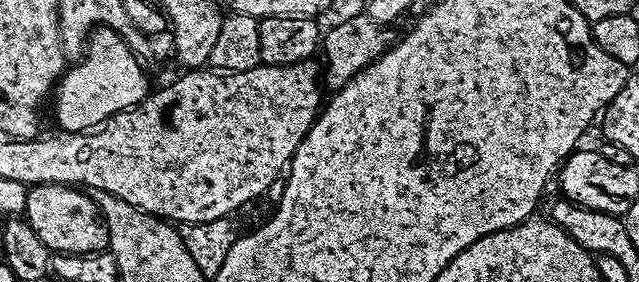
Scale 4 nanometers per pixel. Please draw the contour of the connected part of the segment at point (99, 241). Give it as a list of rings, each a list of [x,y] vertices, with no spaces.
[[[36,184],[28,191],[25,218],[37,230],[37,238],[52,254],[90,256],[109,245],[109,230],[99,207],[86,191],[66,184]]]

